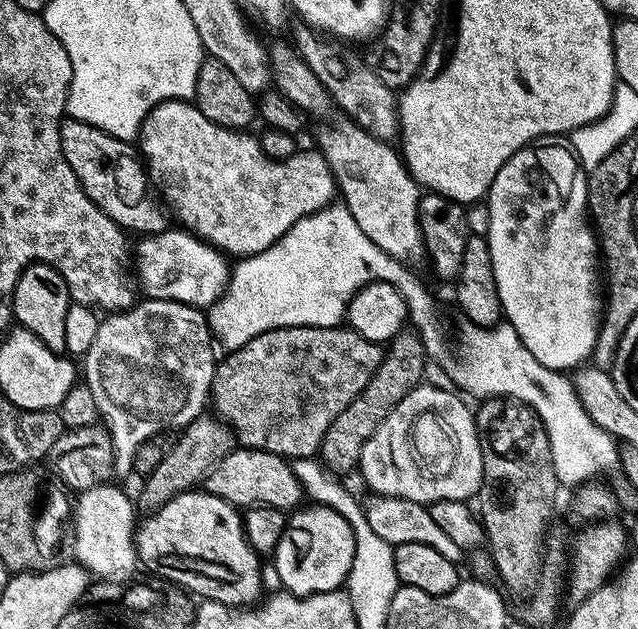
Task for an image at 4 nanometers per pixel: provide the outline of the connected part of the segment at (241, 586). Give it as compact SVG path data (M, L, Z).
M183 491L180 497L163 505L147 522L138 526L135 546L142 568L164 577L167 583L186 591L195 599L231 599L227 597L259 597L263 593L261 555L247 538L245 517L235 506L217 499L206 491Z

